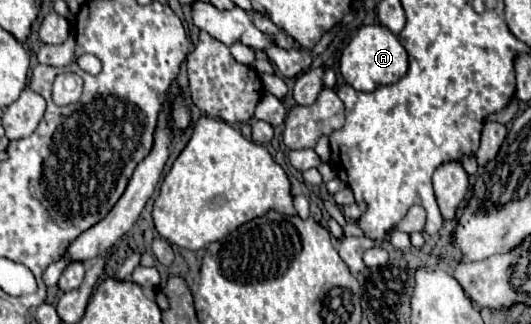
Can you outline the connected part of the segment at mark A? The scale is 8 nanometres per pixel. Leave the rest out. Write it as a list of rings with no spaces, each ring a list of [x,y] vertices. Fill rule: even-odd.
[[[363,25],[357,35],[343,49],[339,71],[343,79],[357,91],[375,91],[381,85],[397,83],[407,73],[407,51],[399,39],[383,25]]]

